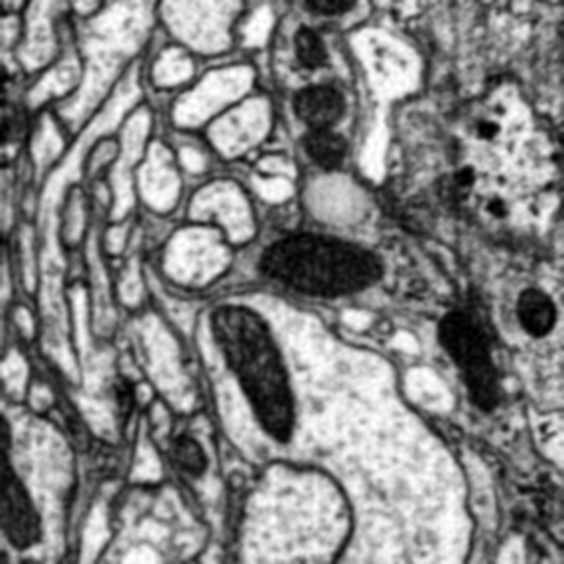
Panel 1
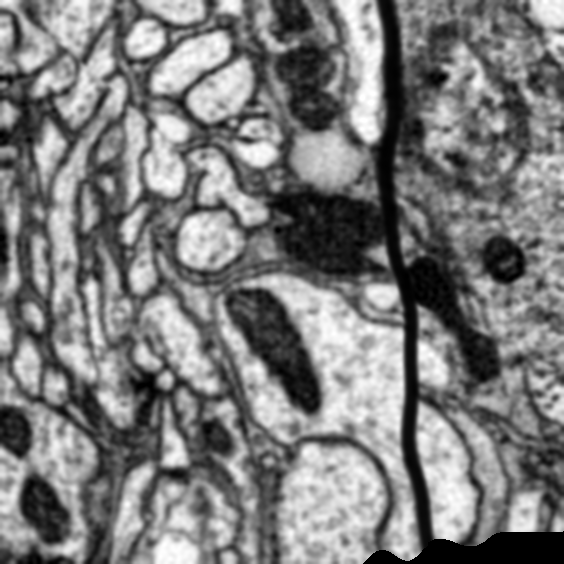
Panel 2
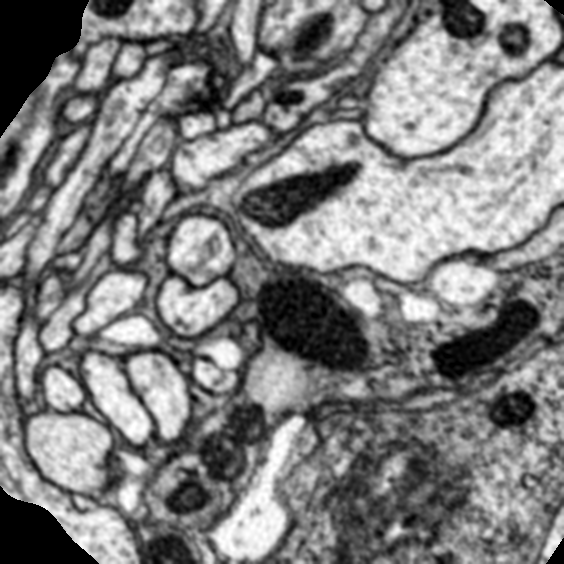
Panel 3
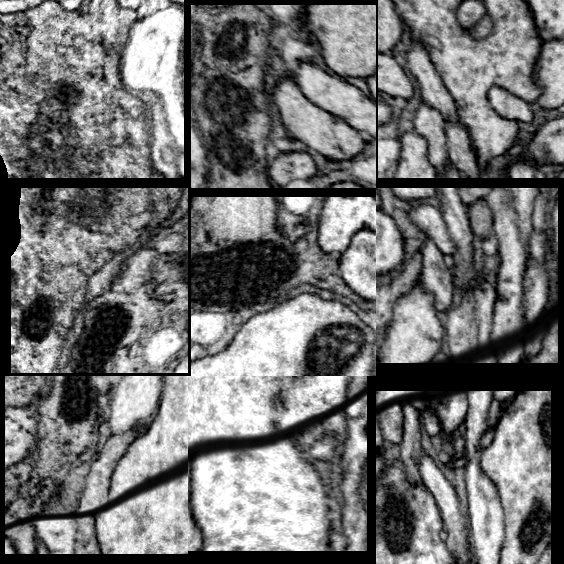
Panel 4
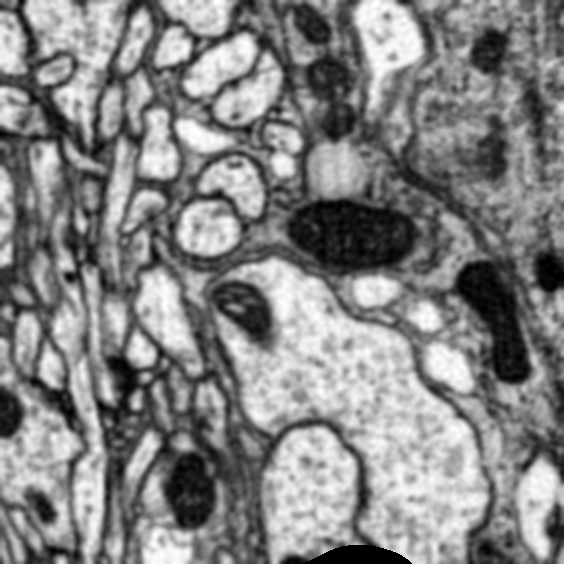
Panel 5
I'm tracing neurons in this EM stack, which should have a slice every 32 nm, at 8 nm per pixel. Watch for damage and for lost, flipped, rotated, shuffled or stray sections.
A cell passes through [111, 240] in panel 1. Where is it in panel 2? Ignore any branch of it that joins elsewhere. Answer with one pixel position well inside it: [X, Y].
[129, 229]

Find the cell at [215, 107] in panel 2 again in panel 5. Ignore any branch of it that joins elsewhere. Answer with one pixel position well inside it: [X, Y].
[239, 105]

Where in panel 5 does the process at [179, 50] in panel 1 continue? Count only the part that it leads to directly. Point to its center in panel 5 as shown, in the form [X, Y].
[176, 47]

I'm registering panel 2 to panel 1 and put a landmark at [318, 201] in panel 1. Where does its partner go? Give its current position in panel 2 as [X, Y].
[307, 163]

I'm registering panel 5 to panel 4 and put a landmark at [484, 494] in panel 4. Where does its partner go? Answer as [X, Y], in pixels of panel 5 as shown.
[88, 472]

